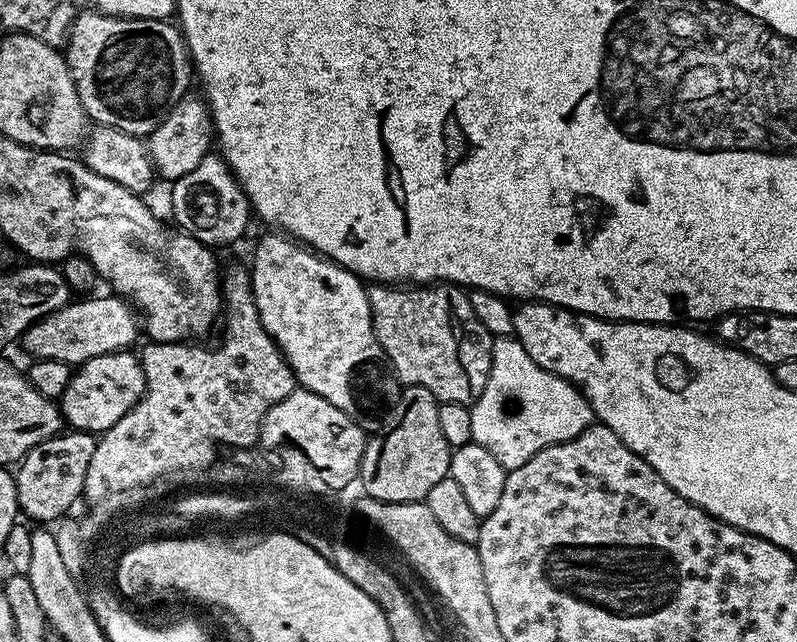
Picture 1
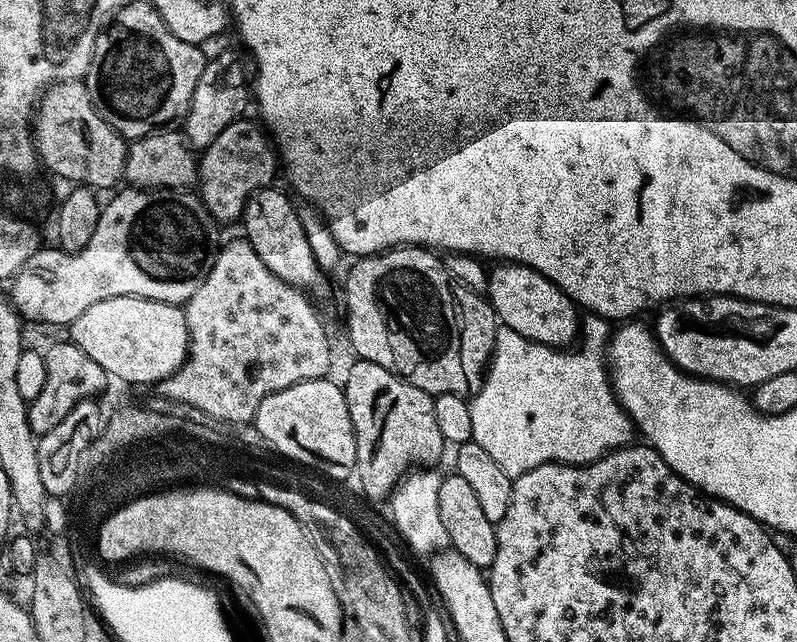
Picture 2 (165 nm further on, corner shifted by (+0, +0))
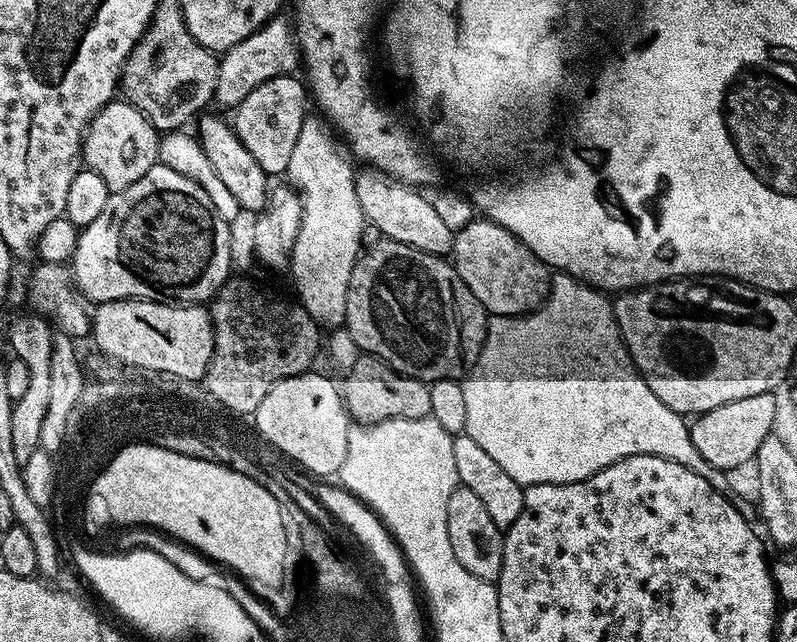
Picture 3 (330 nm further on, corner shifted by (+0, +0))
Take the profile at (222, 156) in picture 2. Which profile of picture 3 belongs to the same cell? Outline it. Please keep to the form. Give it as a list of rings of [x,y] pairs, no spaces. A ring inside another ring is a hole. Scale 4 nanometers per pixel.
[[[295,75],[279,76],[278,78],[270,78],[270,82],[262,82],[262,86],[258,86],[258,90],[250,90],[250,94],[246,94],[246,98],[242,98],[242,102],[234,109],[233,116],[236,117],[231,117],[230,120],[232,127],[236,129],[242,146],[246,146],[246,150],[250,150],[254,162],[258,162],[258,166],[262,166],[262,170],[270,178],[283,177],[287,173],[293,147],[297,144],[298,134],[302,129],[306,115],[304,103],[309,103],[310,100],[305,81],[296,79]]]

